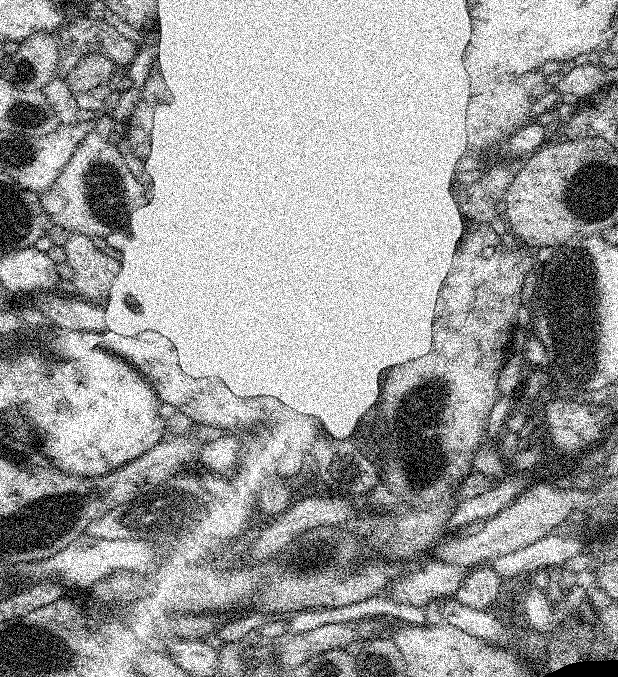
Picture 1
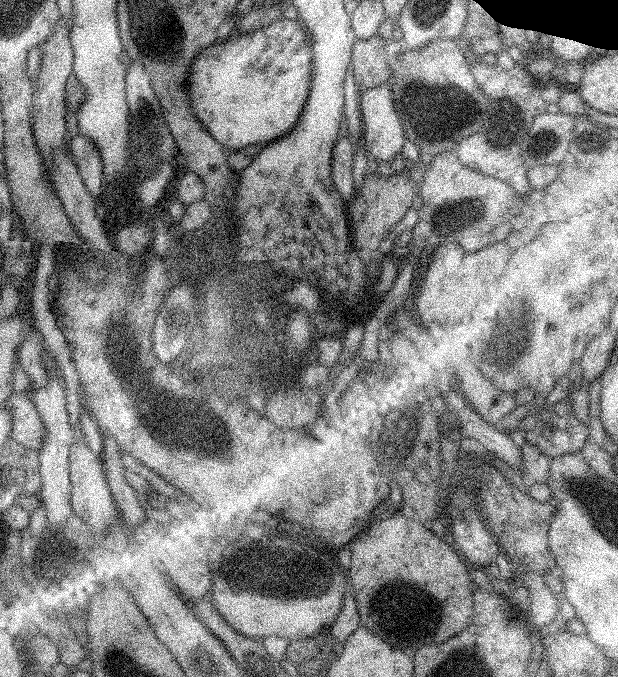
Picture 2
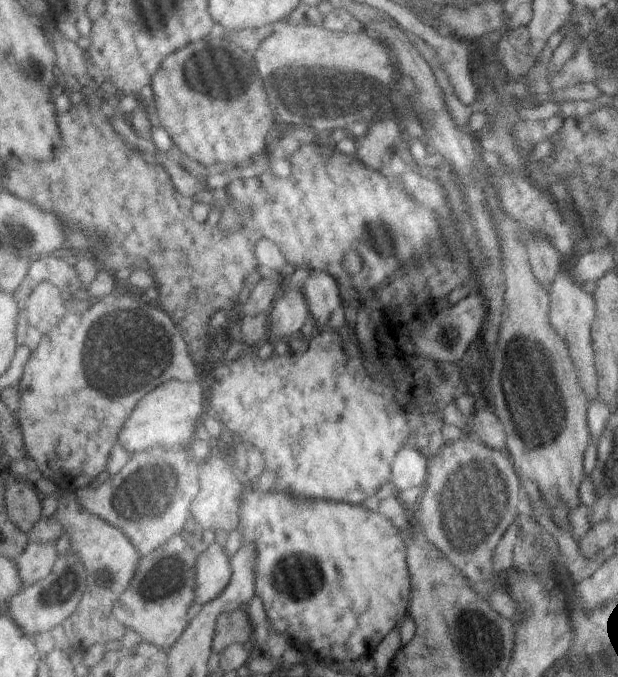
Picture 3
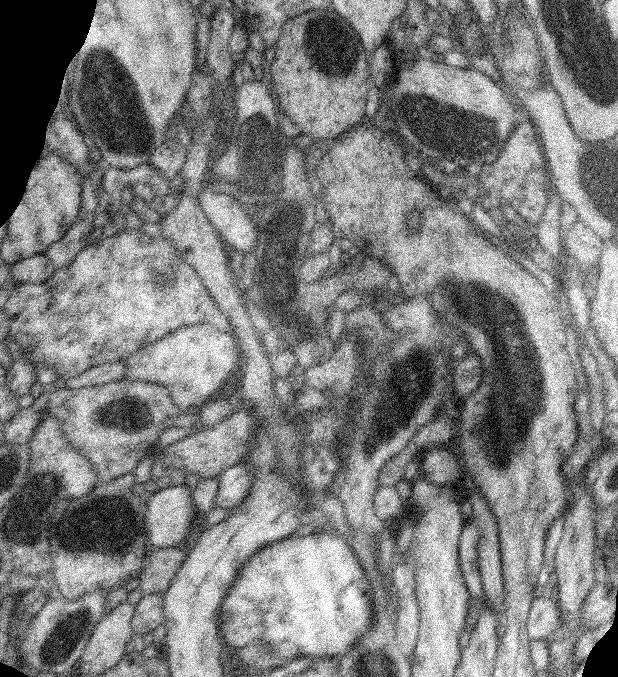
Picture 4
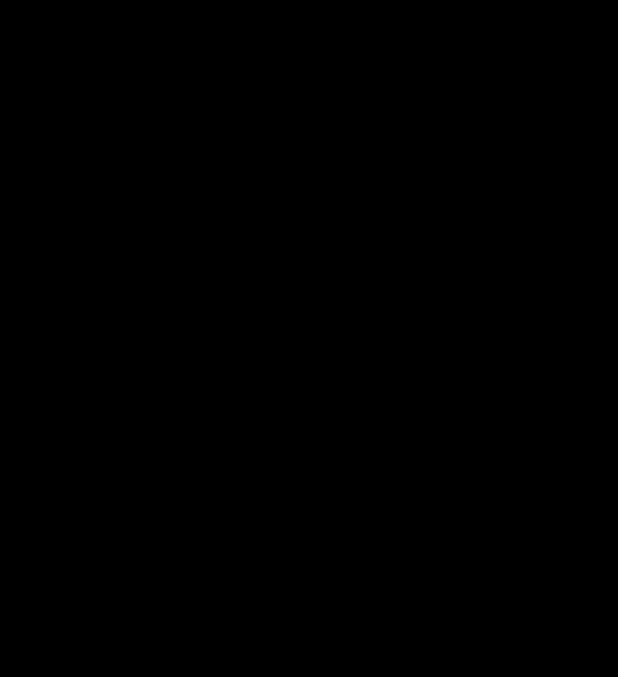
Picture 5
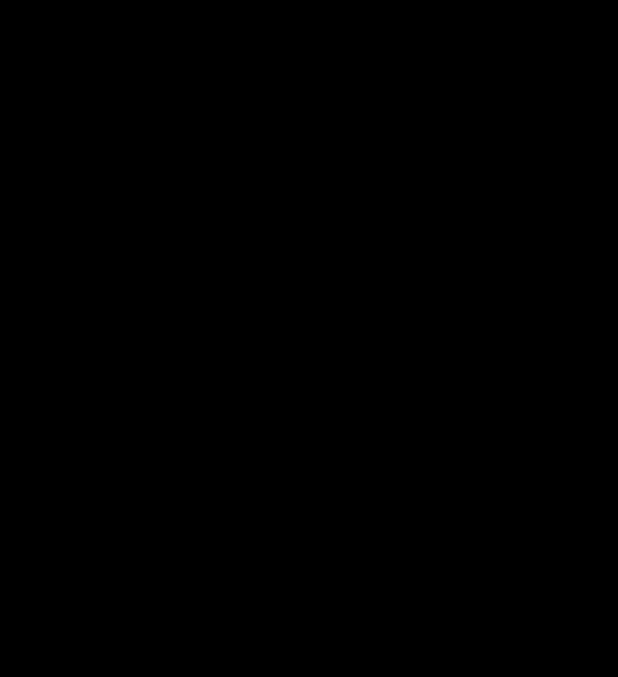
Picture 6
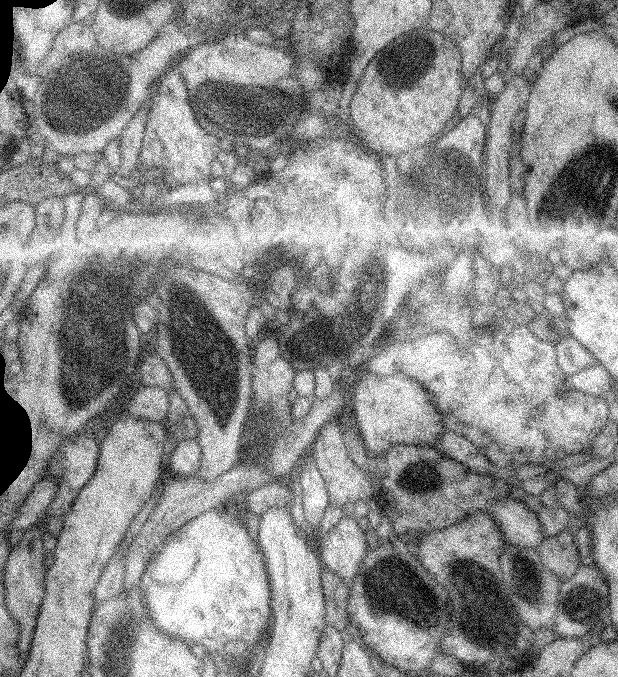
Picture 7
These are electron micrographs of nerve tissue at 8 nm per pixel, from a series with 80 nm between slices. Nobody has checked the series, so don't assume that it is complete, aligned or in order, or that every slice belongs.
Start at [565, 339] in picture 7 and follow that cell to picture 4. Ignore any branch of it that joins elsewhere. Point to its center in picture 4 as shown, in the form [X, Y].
[63, 252]

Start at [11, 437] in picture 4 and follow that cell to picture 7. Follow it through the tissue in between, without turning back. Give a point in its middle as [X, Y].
[521, 525]

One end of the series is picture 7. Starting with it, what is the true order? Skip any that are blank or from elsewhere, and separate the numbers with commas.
7, 4, 2, 1, 3

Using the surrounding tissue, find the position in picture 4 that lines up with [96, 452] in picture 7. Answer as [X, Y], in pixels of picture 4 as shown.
[469, 525]

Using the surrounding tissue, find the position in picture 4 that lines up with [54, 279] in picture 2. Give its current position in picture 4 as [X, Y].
[559, 466]

